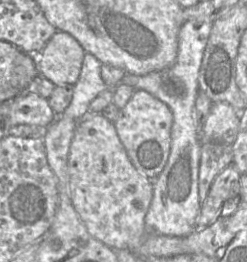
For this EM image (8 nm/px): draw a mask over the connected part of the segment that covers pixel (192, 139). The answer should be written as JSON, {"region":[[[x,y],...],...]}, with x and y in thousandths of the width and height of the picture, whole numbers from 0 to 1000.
{"region":[[[842,73],[749,80],[721,126],[717,218],[692,252],[579,290],[506,282],[482,317],[603,351],[672,393],[700,435],[688,595],[656,656],[623,683],[619,752],[587,828],[591,905],[603,893],[745,905],[802,874],[814,790],[806,637],[826,534],[798,496],[789,389],[806,351],[802,286],[858,99],[862,84]]]}

